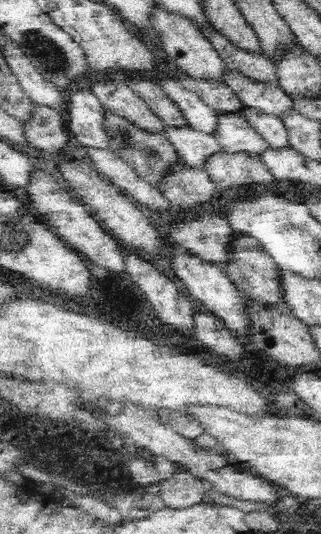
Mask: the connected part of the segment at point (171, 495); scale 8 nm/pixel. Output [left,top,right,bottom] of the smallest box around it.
[158,473,210,510]

